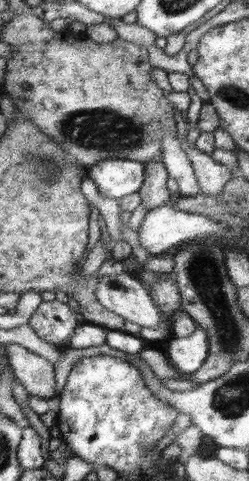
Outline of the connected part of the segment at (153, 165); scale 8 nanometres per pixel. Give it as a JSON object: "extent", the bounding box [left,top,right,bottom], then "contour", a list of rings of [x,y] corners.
{"extent":[137,161,171,209],"contour":[[[144,161],[145,181],[137,191],[141,197],[142,205],[149,209],[168,203],[171,194],[166,188],[168,173],[161,161]]]}

